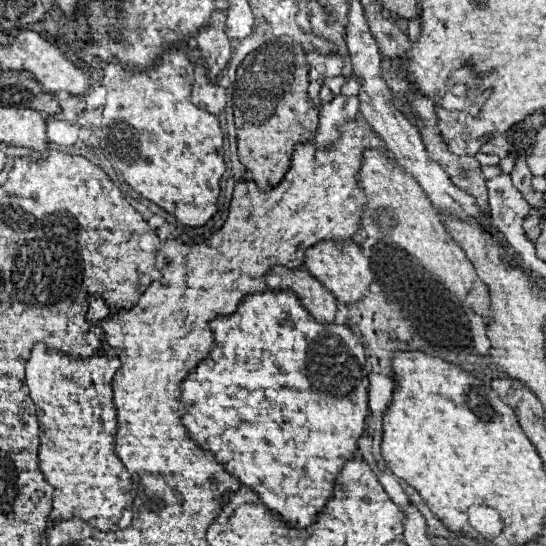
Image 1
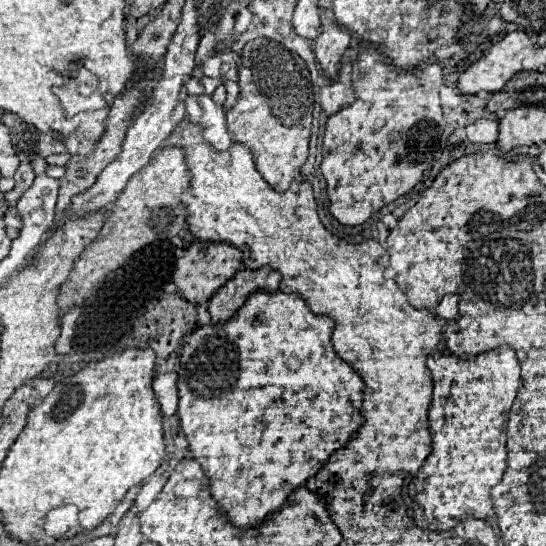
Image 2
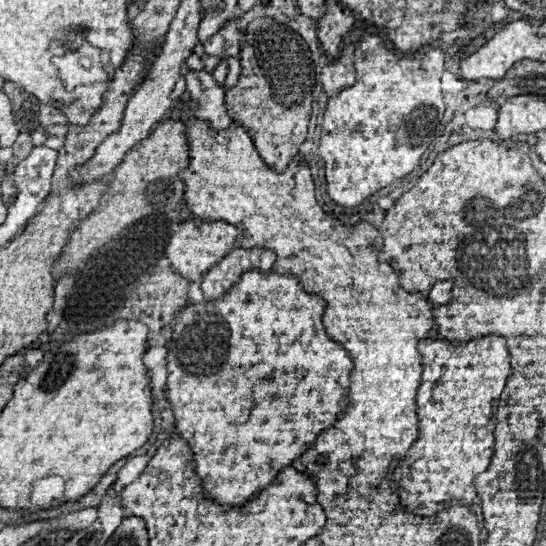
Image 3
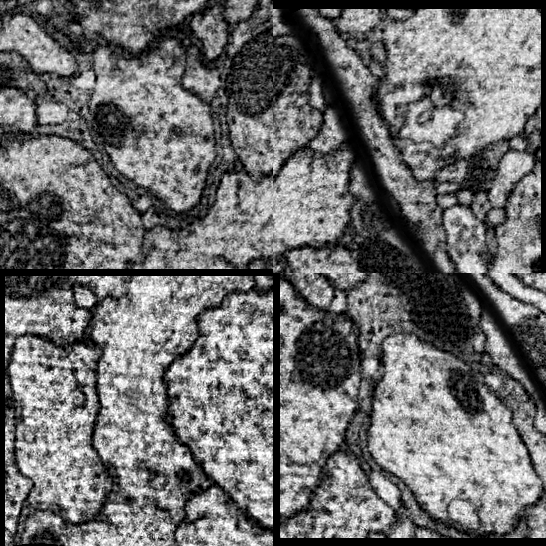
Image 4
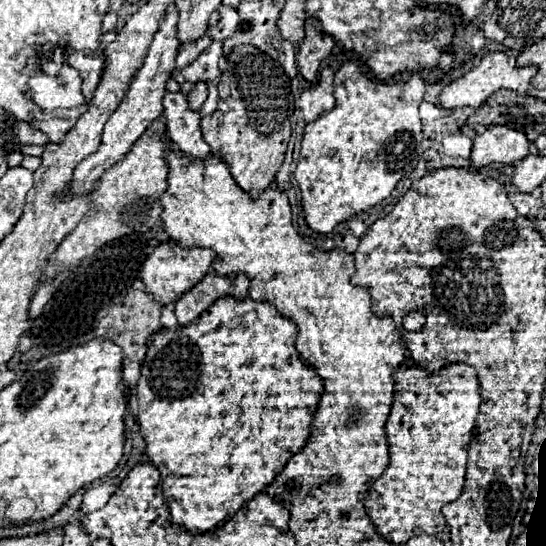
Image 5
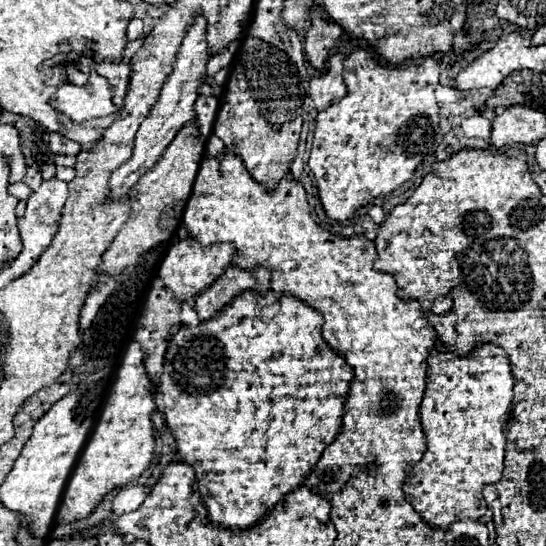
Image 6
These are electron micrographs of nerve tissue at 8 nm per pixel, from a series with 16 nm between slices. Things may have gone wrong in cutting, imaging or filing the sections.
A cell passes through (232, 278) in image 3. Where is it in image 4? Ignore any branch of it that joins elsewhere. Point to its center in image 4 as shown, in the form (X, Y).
(307, 281)

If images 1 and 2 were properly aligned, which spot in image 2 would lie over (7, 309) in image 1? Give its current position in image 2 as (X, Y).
(538, 309)

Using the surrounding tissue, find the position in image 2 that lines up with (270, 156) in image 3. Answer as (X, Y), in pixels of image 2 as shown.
(272, 177)

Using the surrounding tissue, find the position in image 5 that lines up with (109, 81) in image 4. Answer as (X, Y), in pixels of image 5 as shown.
(404, 109)

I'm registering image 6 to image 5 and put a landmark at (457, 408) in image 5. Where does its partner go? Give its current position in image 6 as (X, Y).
(492, 390)

